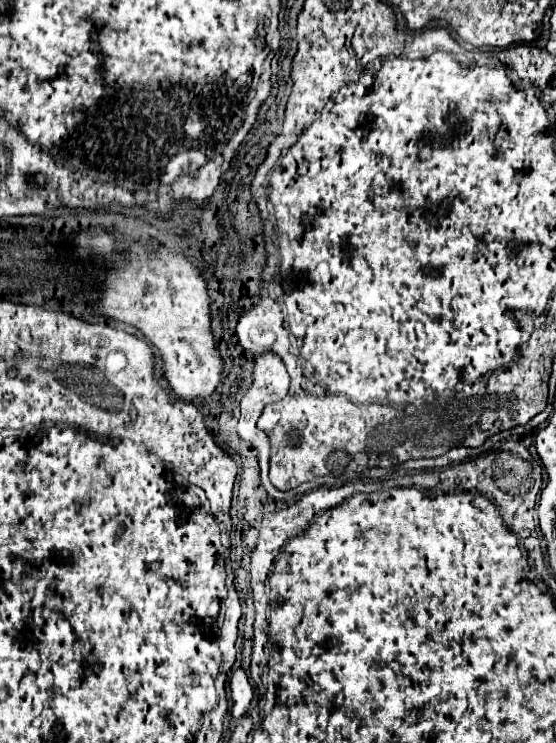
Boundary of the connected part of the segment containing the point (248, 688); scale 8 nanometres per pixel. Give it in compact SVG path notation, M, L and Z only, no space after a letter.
M236 669L232 679L230 679L230 695L232 695L232 709L230 709L230 715L234 719L242 717L254 697L254 689L248 681L248 675L244 673L244 669Z

